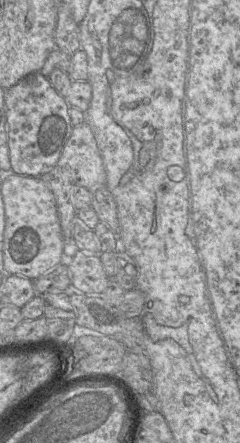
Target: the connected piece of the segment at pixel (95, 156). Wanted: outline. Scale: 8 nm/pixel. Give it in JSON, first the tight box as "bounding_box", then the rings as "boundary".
{"bounding_box":[57,122,107,190],"boundary":[[[87,122],[73,127],[57,166],[66,171],[72,184],[95,190],[107,186],[107,172],[94,133]]]}

